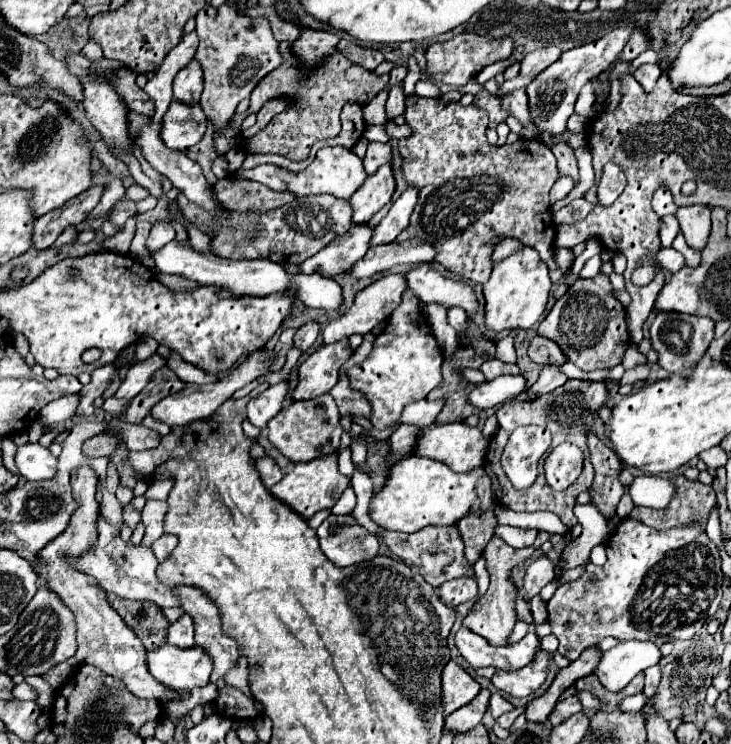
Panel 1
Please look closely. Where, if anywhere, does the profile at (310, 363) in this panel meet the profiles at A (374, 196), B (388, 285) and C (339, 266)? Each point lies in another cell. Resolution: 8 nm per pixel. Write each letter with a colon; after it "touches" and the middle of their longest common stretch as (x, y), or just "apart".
A: apart
B: touches (336, 341)
C: apart

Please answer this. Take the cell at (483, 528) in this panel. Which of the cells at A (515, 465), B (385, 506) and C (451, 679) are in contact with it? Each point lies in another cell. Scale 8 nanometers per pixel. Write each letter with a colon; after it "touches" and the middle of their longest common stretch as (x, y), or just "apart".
A: apart
B: touches (474, 511)
C: apart

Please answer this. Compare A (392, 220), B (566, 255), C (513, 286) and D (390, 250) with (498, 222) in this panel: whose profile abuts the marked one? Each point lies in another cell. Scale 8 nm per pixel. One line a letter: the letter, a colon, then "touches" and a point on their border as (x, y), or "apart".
A: touches (413, 208)
B: touches (556, 263)
C: touches (543, 261)
D: touches (421, 241)

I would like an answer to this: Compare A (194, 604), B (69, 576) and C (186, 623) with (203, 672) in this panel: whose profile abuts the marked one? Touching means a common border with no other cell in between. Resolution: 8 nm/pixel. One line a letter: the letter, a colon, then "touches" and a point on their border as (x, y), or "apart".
A: touches (210, 658)
B: touches (160, 681)
C: touches (179, 646)

